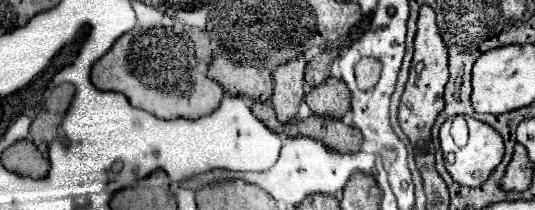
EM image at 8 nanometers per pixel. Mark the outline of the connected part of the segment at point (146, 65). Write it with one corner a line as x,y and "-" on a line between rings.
171,19
171,23
161,29
151,27
143,31
143,27
135,27
119,37
115,45
95,63
93,85
103,91
125,93
133,107
153,113
159,119
203,117
219,105
225,93
221,85
199,71
193,43
183,29
183,23
177,19

